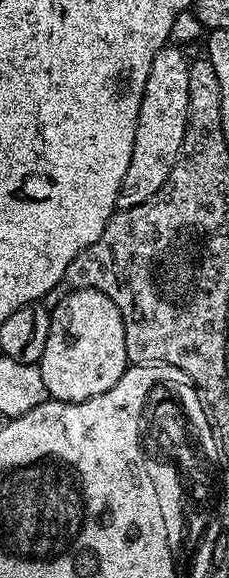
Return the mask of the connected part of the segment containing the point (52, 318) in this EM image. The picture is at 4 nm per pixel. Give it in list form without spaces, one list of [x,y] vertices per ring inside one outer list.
[[[74,289],[66,294],[57,306],[52,306],[49,314],[49,338],[47,347],[43,347],[39,368],[52,400],[86,401],[95,395],[103,395],[103,391],[111,391],[111,387],[115,387],[115,383],[119,383],[119,379],[125,374],[129,365],[125,324],[119,307],[115,307],[113,300],[103,295],[103,291]]]

